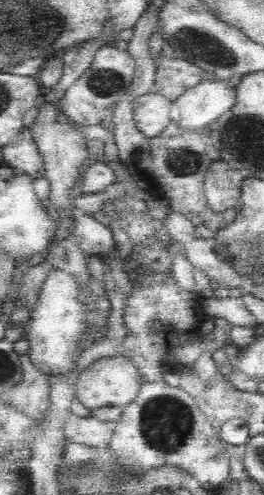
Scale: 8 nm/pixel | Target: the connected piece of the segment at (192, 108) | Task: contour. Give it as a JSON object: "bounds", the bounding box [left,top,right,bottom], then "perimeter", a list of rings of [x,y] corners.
{"bounds":[171,75,237,129],"perimeter":[[[209,75],[195,87],[187,89],[171,107],[171,121],[183,129],[211,127],[225,111],[237,103],[235,79]]]}

